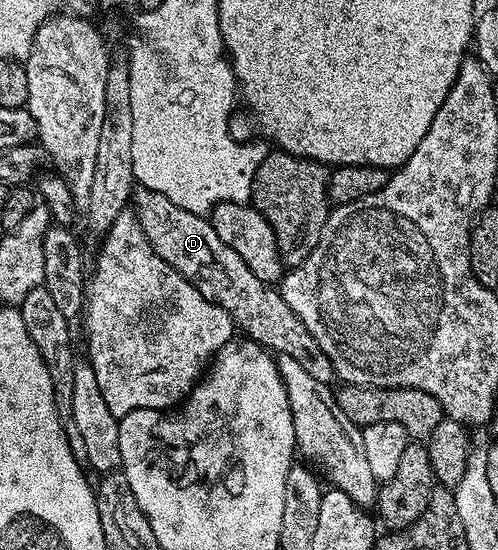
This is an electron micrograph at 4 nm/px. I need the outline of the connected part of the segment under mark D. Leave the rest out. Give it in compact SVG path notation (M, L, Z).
M141 186L134 188L133 210L141 229L145 229L145 237L149 237L149 245L155 247L157 257L173 265L173 269L177 269L177 273L181 273L181 277L185 277L207 300L225 309L246 338L260 343L276 356L293 357L314 380L330 385L336 382L333 361L329 361L325 349L313 341L313 333L305 329L305 321L289 309L282 290L258 279L249 270L249 265L217 237L217 229L213 229L210 218L189 213L189 209L173 205L169 197L161 197L161 193L153 193L153 189Z

